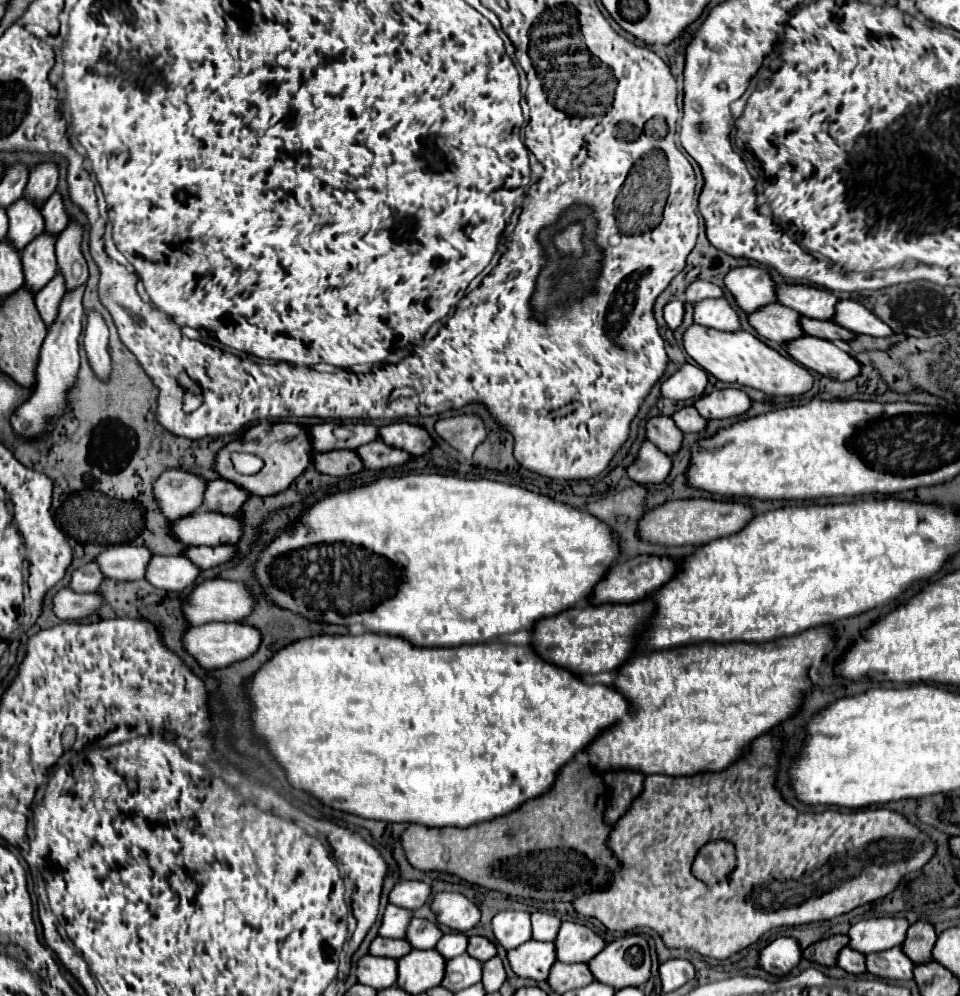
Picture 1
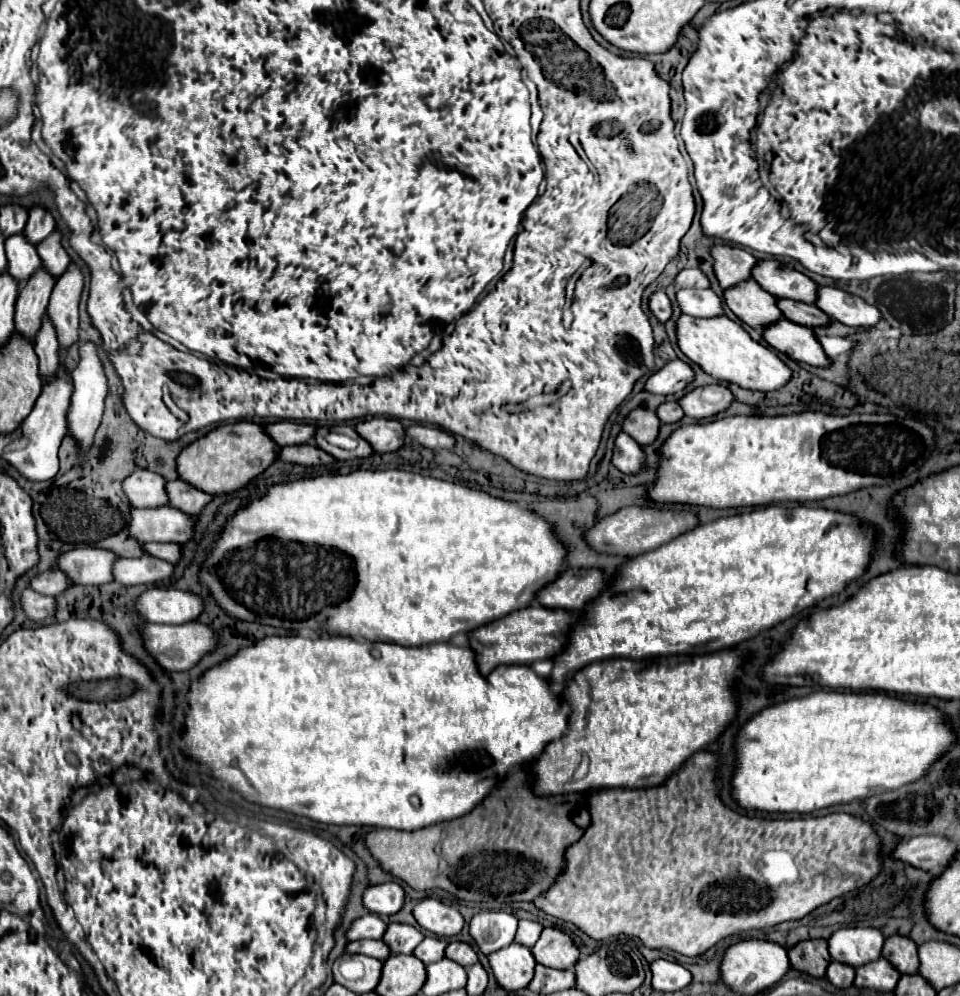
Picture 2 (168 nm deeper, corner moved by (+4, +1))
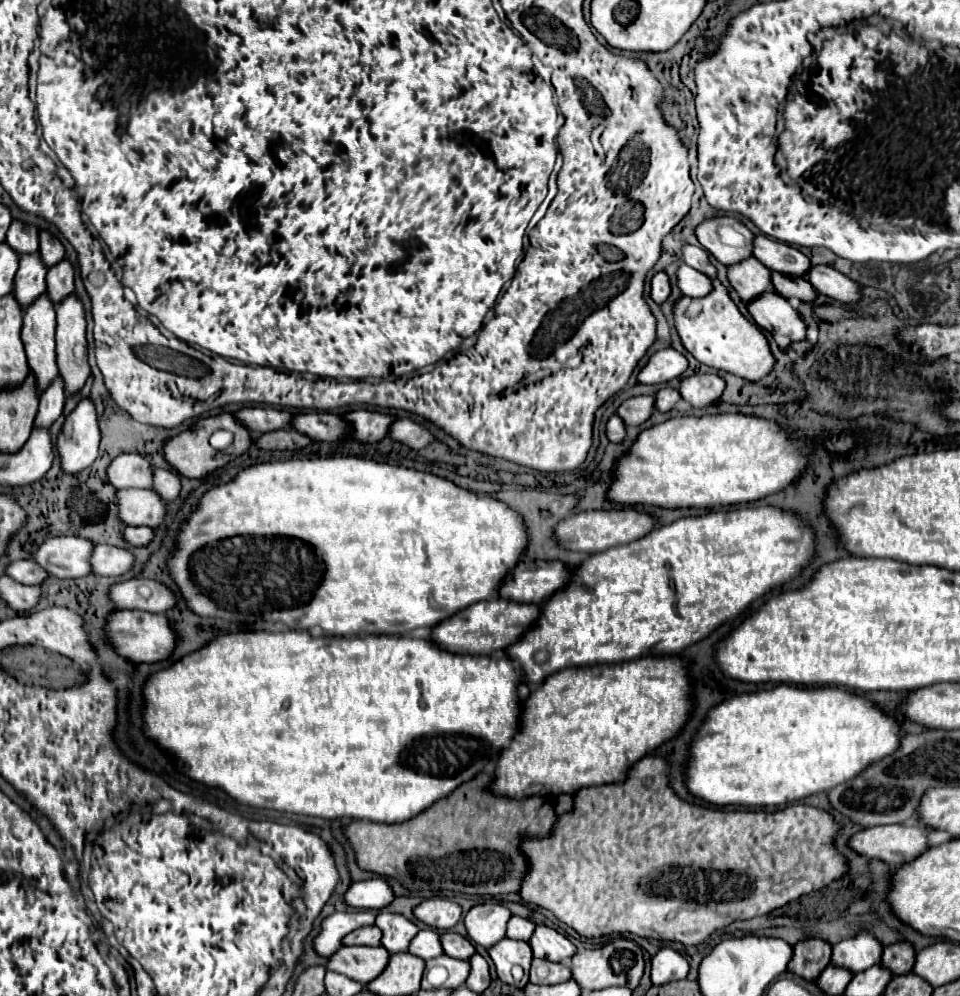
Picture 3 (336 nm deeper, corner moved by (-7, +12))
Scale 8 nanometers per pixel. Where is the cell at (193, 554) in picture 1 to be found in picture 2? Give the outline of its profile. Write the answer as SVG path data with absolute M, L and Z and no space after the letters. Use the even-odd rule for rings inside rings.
M145 543L145 553L165 559L169 563L179 563L179 559L183 555L183 547L175 545L175 543Z

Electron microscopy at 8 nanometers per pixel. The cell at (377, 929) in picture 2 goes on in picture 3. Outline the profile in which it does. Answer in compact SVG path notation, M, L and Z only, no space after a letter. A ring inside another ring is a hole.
M352 910L352 912L334 912L326 916L320 924L320 934L314 938L314 950L322 958L330 958L342 944L342 936L360 928L362 924L372 924L374 912Z

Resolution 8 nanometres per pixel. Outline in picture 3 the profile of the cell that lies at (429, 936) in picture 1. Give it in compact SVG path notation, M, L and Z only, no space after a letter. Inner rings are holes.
M378 912L374 926L382 930L380 944L390 952L406 952L410 940L416 936L418 926L406 920L402 914L392 914L392 912Z

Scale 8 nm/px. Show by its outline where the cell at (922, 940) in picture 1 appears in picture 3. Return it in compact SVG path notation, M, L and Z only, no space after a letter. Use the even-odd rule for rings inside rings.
M896 942L892 946L886 946L880 958L880 966L890 970L894 976L902 976L912 972L914 966L914 948L908 942Z

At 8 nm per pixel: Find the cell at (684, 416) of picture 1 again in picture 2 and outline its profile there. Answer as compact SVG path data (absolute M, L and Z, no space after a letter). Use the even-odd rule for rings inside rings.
M667 401L657 407L657 417L661 419L661 423L677 423L683 417L683 409L675 401Z

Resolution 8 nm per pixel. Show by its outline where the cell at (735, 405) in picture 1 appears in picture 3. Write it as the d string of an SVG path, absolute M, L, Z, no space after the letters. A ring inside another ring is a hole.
M694 374L682 378L678 392L692 408L704 408L716 402L726 388L726 382L716 374Z

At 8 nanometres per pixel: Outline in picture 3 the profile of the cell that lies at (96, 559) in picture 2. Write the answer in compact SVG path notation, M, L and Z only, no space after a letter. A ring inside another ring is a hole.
M62 536L48 538L34 552L32 560L48 572L48 576L56 578L82 578L90 572L90 540L82 540L78 536Z

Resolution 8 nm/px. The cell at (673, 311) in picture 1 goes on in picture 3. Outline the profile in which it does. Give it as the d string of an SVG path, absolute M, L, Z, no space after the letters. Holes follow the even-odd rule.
M656 272L656 274L652 276L652 280L650 280L650 288L652 288L650 298L652 298L656 304L662 304L662 302L668 298L668 294L670 294L668 276L666 276L664 272Z

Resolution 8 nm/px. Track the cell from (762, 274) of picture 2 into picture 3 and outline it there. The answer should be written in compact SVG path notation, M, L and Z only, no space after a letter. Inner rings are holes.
M754 236L752 254L768 268L782 272L786 276L804 276L806 268L810 268L810 260L794 246L788 246L778 240L770 240L768 236Z

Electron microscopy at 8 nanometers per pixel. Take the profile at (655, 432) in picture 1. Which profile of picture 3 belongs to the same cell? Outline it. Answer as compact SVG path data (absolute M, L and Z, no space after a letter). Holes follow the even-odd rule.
M632 396L618 406L616 414L624 420L624 424L638 426L650 418L652 408L654 408L652 396Z

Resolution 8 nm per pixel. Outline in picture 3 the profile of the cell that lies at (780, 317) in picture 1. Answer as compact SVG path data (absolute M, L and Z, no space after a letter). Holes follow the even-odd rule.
M754 256L728 266L728 282L744 302L754 300L754 296L766 290L774 290L770 284L770 270L766 270L766 266Z

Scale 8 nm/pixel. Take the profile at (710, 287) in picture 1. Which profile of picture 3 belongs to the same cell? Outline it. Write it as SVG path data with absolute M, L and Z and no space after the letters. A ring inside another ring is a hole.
M686 244L686 246L682 248L682 260L684 260L688 266L692 266L694 270L698 270L698 272L710 276L710 278L716 276L716 268L710 264L708 254L706 254L706 250L704 250L702 246Z

